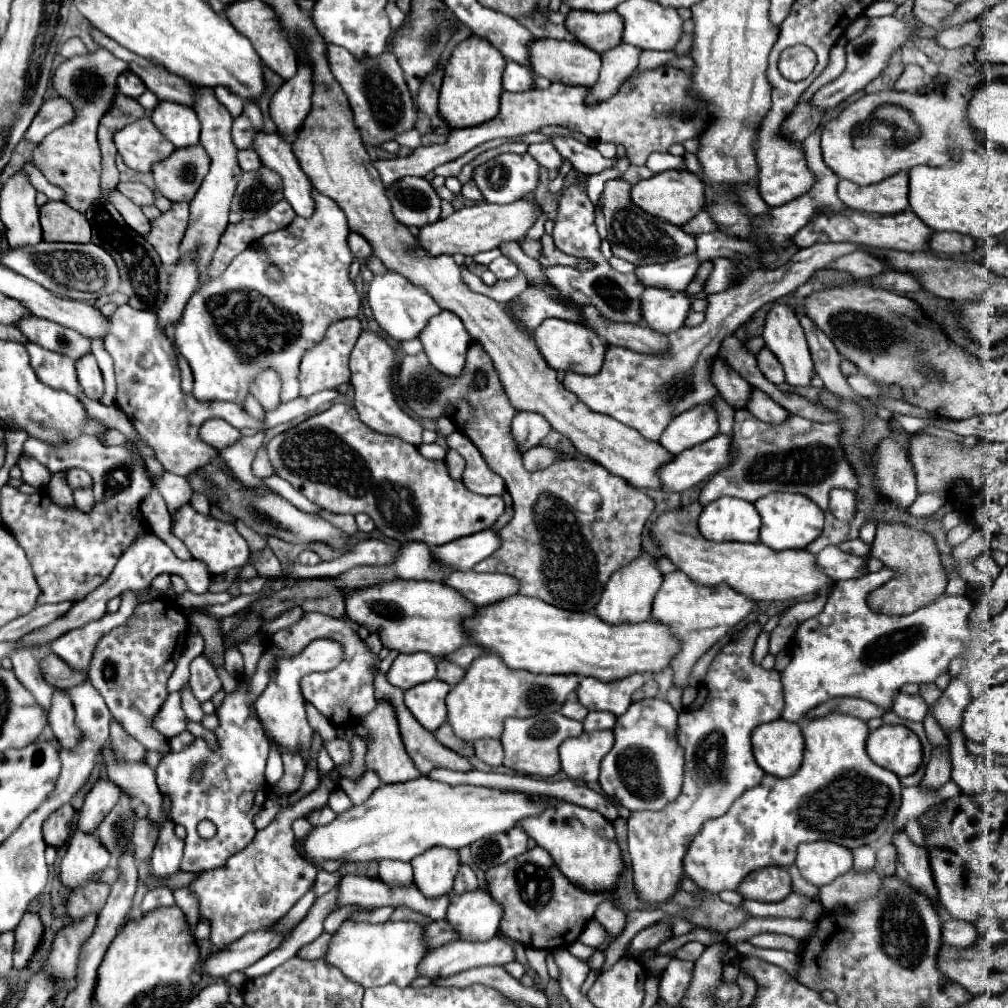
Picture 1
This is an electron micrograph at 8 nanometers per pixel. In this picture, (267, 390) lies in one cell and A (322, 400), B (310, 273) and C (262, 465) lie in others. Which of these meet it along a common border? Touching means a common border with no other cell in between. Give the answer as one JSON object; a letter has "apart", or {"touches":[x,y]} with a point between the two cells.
{"A":{"touches":[275,409]},"B":{"touches":[278,377]},"C":"apart"}

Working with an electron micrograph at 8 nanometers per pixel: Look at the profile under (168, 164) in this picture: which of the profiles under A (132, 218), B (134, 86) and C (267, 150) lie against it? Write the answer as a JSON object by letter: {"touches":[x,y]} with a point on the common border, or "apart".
{"A":"apart","B":"apart","C":"apart"}

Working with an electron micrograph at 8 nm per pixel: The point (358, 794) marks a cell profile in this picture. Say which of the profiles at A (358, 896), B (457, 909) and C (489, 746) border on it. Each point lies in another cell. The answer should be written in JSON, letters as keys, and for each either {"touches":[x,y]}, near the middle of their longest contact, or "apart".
{"A":"apart","B":"apart","C":"apart"}

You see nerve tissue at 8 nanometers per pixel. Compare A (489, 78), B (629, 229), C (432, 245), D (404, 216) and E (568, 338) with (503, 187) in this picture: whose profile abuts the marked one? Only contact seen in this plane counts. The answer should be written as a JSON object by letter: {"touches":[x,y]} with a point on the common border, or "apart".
{"A":"apart","B":"apart","C":{"touches":[506,202]},"D":"apart","E":"apart"}

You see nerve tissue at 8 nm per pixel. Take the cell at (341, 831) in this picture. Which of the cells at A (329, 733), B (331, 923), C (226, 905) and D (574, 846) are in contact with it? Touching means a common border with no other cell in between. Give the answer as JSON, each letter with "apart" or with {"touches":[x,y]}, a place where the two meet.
{"A":"apart","B":"apart","C":{"touches":[310,862]},"D":{"touches":[537,815]}}

